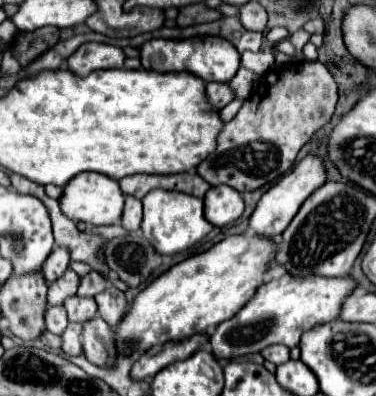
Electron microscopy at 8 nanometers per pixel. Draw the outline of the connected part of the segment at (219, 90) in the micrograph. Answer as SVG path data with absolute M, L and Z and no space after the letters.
M208 82L206 84L206 94L208 94L208 100L214 104L214 108L218 108L218 110L222 110L228 102L234 100L234 92L232 92L228 82L224 82L224 84Z

